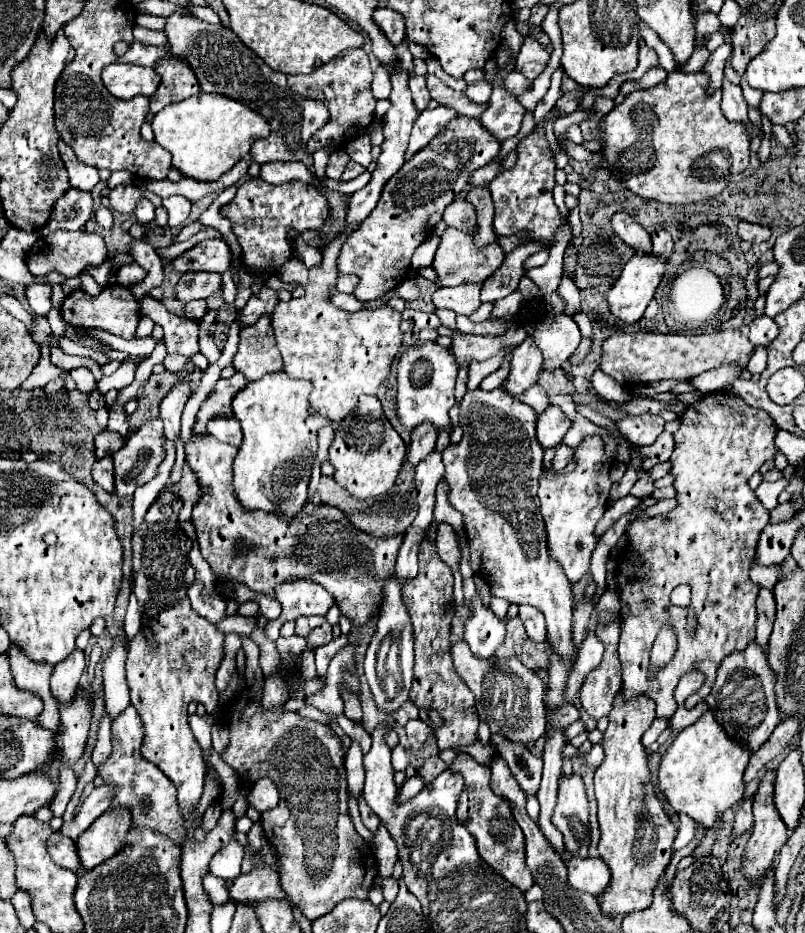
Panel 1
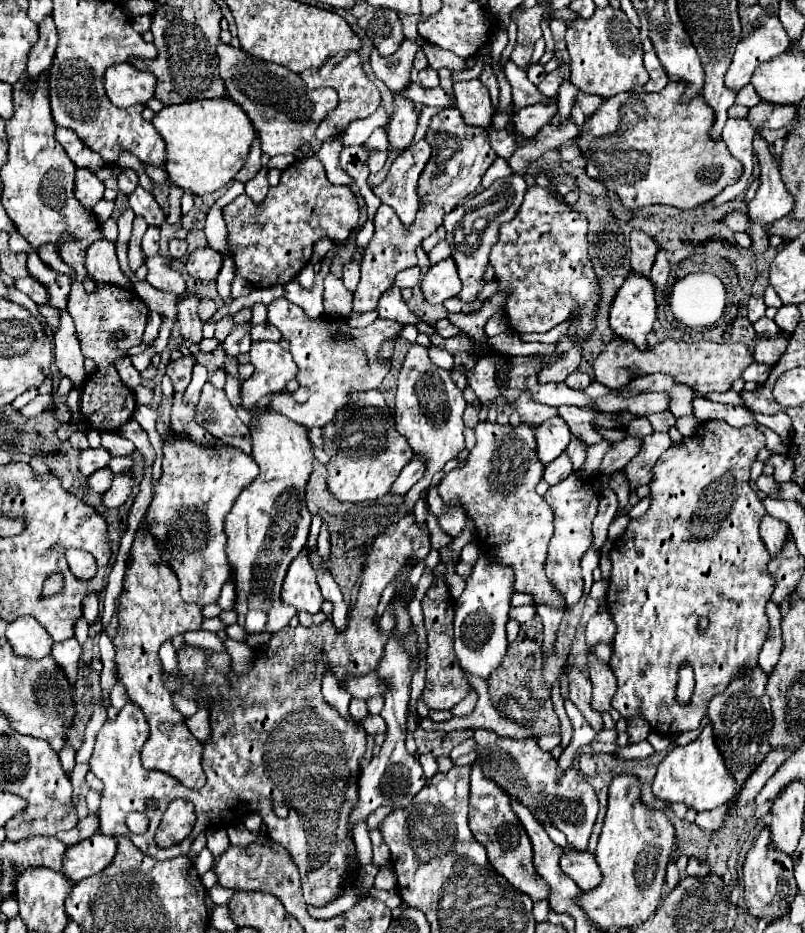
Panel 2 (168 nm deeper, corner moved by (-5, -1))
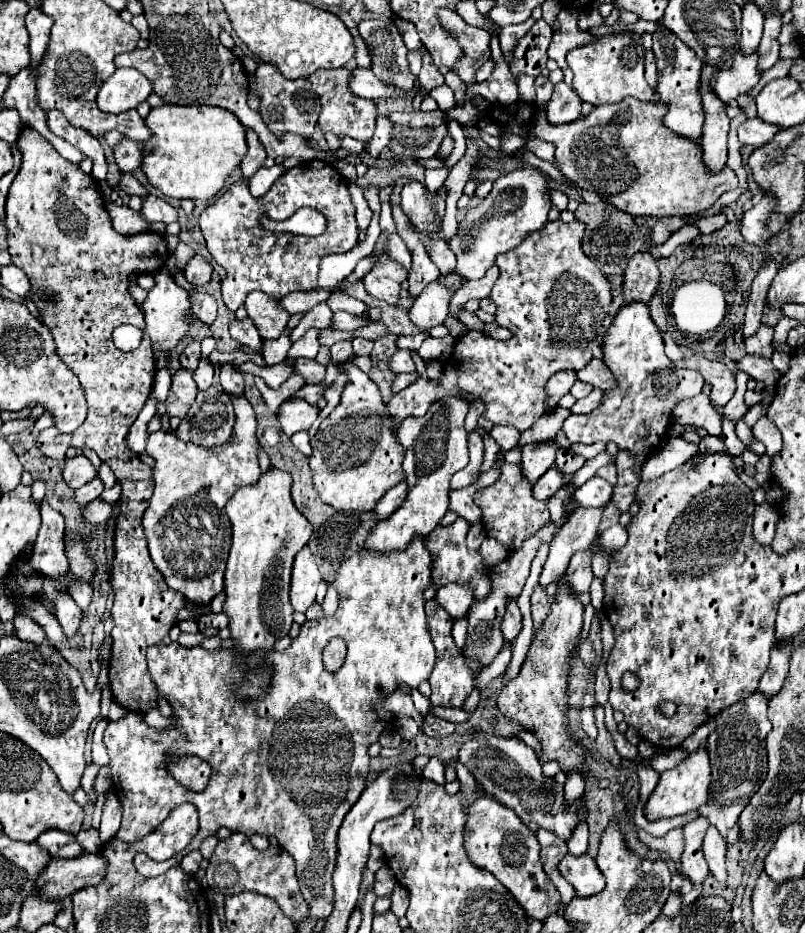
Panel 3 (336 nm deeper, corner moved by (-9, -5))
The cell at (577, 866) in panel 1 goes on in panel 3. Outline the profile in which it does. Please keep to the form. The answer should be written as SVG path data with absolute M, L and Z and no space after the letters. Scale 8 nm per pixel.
M567 853L559 863L559 871L573 885L579 897L591 897L605 889L605 877L595 859L591 859L587 853L579 857Z

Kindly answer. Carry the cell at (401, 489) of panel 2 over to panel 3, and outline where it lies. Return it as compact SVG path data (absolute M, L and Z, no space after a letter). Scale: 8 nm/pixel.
M397 483L393 489L389 489L375 507L375 513L379 515L379 519L387 519L401 505L401 501L405 501L407 491L409 491L407 483Z

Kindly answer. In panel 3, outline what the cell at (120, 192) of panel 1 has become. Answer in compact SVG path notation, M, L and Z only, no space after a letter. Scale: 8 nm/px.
M123 139L123 143L115 149L115 163L119 165L121 173L131 175L135 169L141 167L141 161L143 161L143 153L135 141Z

